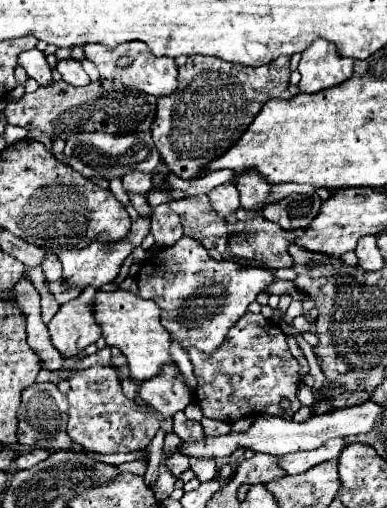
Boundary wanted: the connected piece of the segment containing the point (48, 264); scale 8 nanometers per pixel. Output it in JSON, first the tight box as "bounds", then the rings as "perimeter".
{"bounds":[41,254,63,284],"perimeter":[[[47,254],[47,258],[43,260],[41,264],[43,268],[43,276],[45,276],[45,282],[51,284],[51,282],[61,282],[63,280],[63,274],[61,274],[61,262],[55,254]]]}

